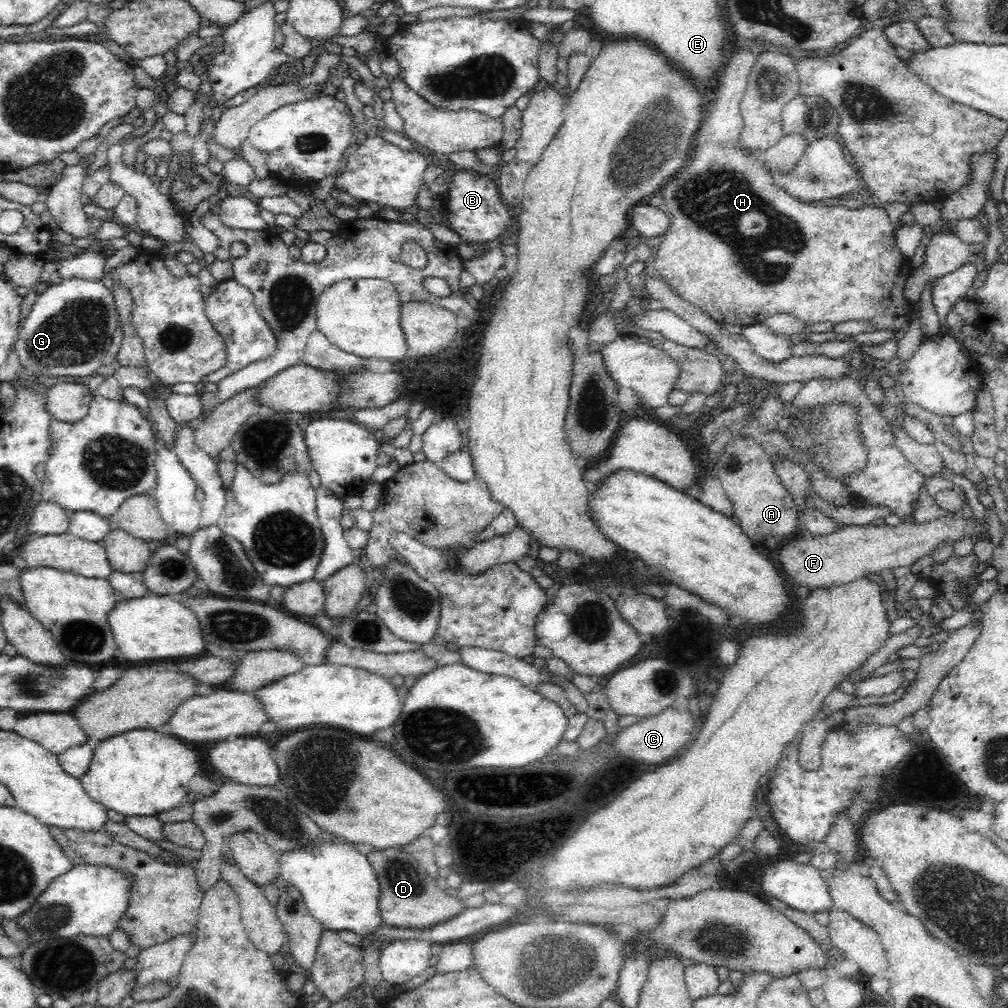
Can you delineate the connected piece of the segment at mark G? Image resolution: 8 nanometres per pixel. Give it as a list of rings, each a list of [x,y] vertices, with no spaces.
[[[70,277],[60,284],[49,284],[48,289],[38,295],[32,310],[24,322],[15,344],[22,368],[32,372],[44,372],[46,376],[96,374],[102,368],[102,359],[108,356],[112,336],[118,330],[119,316],[113,291],[102,279]]]

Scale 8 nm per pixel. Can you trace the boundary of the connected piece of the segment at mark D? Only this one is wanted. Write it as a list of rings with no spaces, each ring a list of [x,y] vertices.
[[[390,847],[389,849],[376,850],[365,854],[369,863],[374,869],[376,880],[379,884],[378,893],[378,914],[381,922],[393,927],[425,929],[429,926],[438,924],[439,922],[452,918],[458,911],[464,907],[464,903],[456,897],[448,896],[440,887],[435,883],[435,879],[430,876],[430,873],[424,869],[424,866],[407,854],[404,848]]]

